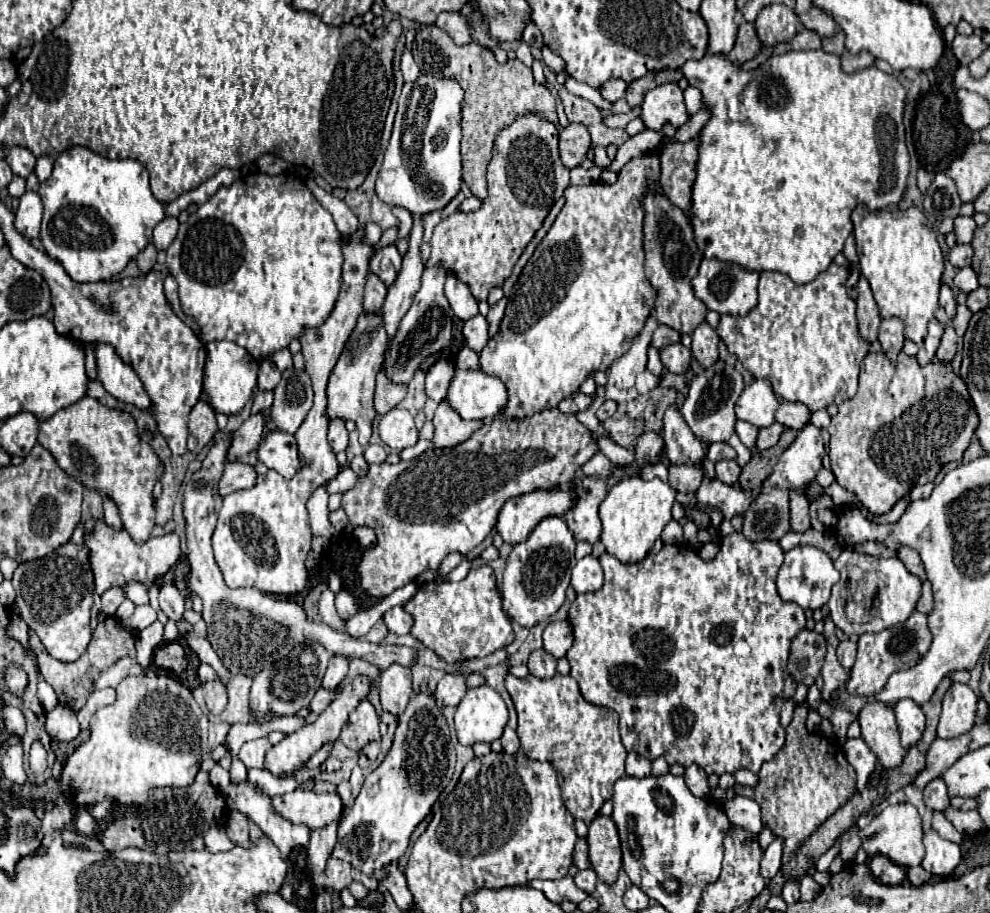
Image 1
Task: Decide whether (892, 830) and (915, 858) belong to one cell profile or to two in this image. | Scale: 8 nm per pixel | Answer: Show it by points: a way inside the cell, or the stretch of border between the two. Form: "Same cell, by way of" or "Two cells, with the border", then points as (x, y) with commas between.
Same cell, by way of (910, 849)

